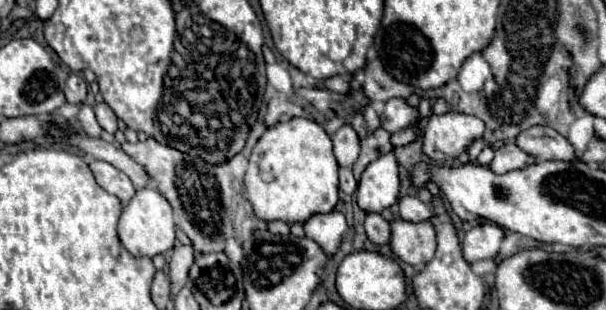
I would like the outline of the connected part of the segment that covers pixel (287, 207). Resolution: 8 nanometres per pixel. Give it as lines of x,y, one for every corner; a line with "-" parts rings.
293,117
287,123
277,123
269,127
253,147
253,153
249,157
249,167
245,173
247,199
255,215
263,221
281,219
285,223
295,223
295,221
303,223
307,217
315,213
331,213
335,209
339,201
337,171
339,171
339,163
335,161
331,137
327,135
327,131
311,119

